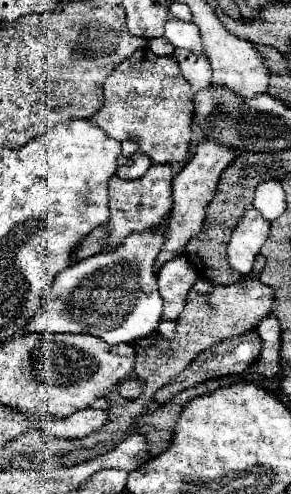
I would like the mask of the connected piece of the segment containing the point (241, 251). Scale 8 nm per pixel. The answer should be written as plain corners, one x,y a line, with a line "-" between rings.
249,209
243,215
243,219
237,223
237,227
231,235
231,243
227,247
227,257
235,271
239,271
243,275
251,273
253,261
255,261
259,249
263,247
263,243
267,241
269,229
271,229
271,223
257,209

